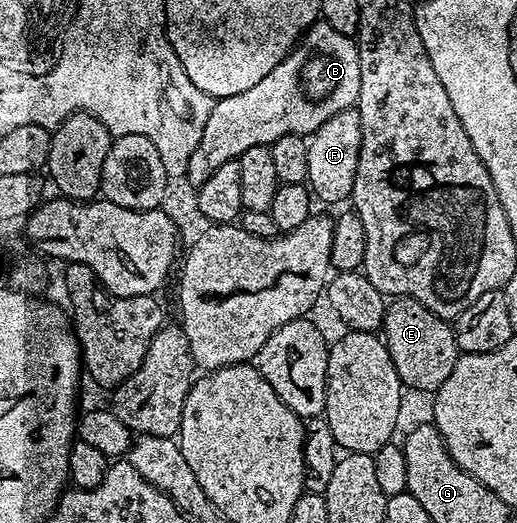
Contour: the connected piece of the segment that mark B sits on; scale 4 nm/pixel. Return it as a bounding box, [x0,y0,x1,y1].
[187,22,361,189]

